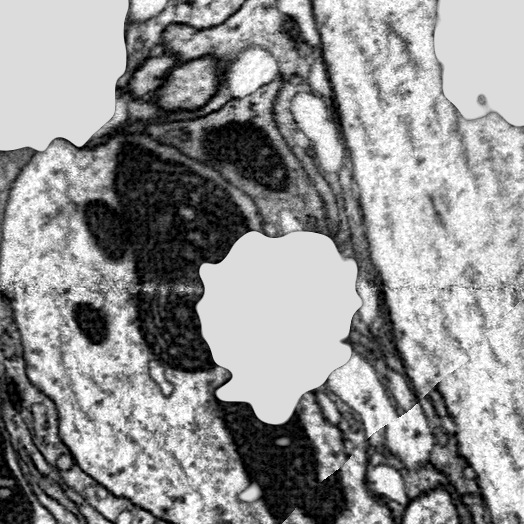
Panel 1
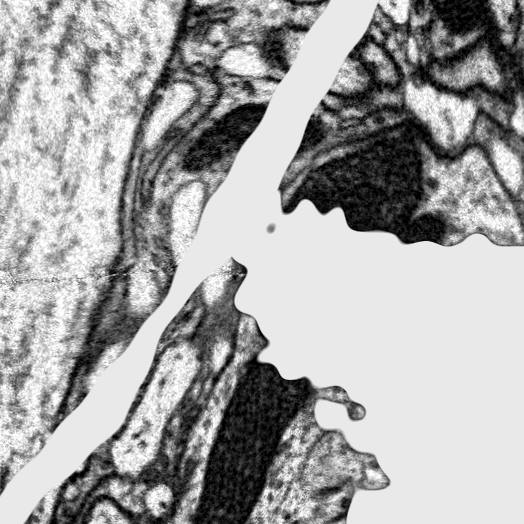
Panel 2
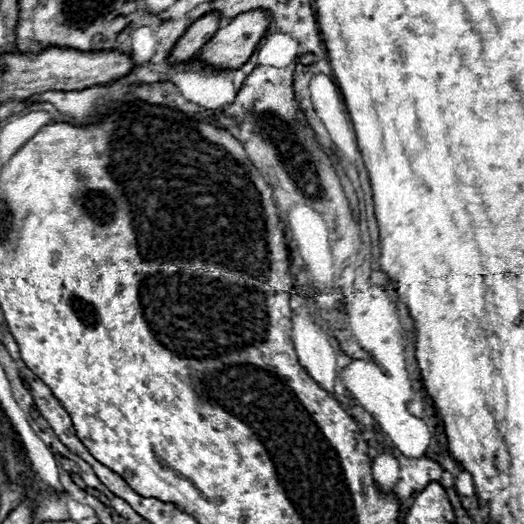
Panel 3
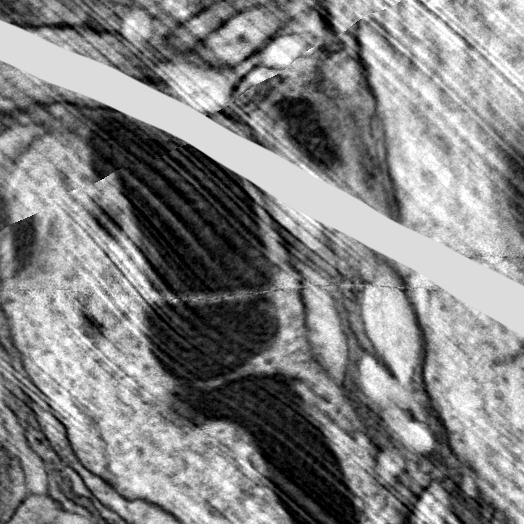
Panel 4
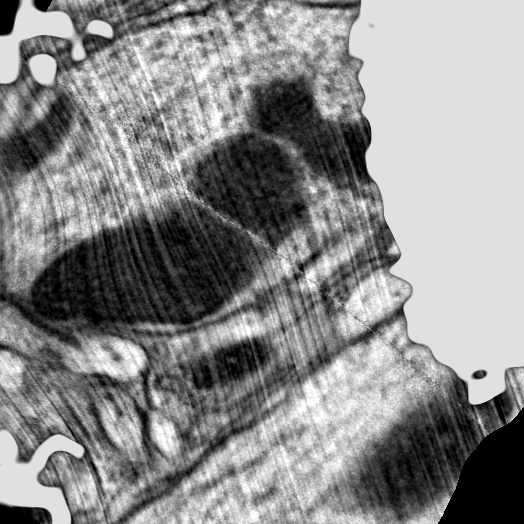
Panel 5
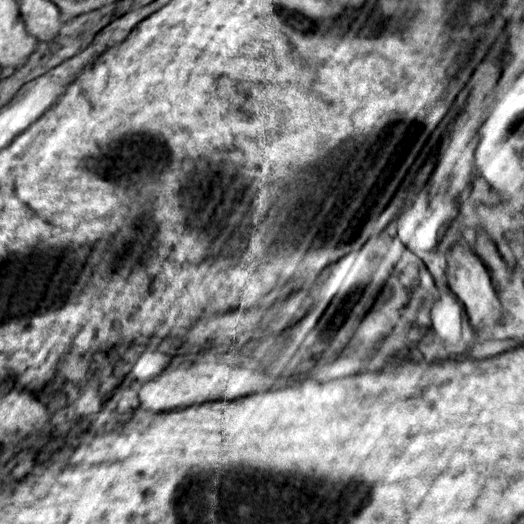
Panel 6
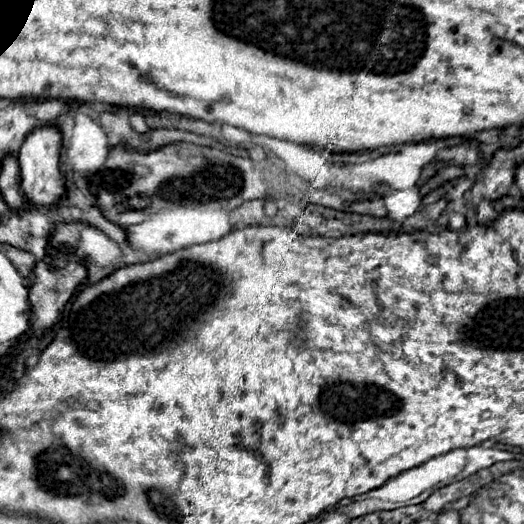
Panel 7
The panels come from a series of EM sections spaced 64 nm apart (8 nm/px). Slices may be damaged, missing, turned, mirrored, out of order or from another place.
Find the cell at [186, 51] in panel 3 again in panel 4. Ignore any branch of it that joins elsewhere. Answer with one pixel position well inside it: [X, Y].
[198, 29]

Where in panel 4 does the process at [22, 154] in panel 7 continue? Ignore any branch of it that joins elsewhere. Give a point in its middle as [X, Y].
[244, 33]

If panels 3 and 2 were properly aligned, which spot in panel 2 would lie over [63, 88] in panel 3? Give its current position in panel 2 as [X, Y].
[471, 89]

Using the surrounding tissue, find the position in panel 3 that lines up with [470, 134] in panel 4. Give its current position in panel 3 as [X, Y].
[446, 171]

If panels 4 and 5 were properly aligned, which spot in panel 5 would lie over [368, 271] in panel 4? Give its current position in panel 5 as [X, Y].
[335, 320]

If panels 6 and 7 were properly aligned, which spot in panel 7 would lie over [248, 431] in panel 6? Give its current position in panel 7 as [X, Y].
[318, 105]

